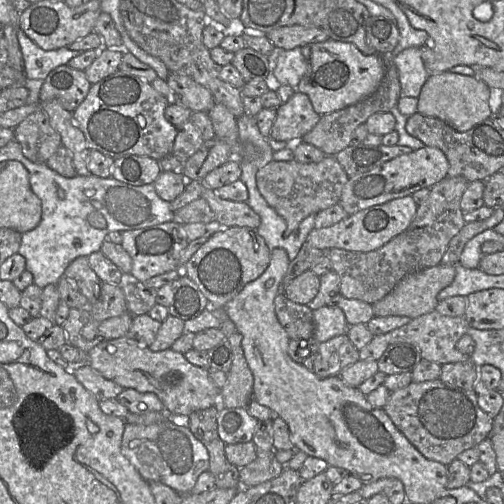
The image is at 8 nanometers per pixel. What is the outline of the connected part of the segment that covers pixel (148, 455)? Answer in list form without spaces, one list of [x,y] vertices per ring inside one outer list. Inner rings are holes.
[[[169,416],[169,421],[151,425],[137,425],[126,423],[121,452],[138,473],[148,482],[159,482],[174,489],[180,495],[189,494],[199,475],[209,469],[209,454],[206,447],[184,425],[182,417]]]

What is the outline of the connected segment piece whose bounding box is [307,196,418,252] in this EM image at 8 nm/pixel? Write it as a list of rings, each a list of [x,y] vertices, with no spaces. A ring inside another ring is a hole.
[[[411,196],[388,201],[349,215],[340,222],[326,228],[313,229],[307,236],[307,243],[318,249],[344,249],[348,251],[370,252],[384,246],[404,232],[415,217],[418,204]]]

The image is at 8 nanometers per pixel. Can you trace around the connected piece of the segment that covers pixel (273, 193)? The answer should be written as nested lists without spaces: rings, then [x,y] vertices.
[[[326,155],[322,161],[317,163],[300,163],[295,160],[271,161],[260,168],[256,174],[259,192],[287,223],[285,236],[297,229],[307,217],[315,216],[320,211],[338,204],[348,179],[348,174],[335,156],[330,155]]]

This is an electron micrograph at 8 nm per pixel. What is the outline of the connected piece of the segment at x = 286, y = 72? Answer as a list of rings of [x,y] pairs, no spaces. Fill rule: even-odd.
[[[301,47],[292,50],[282,50],[273,62],[272,76],[275,83],[297,87],[306,73],[306,63]]]

